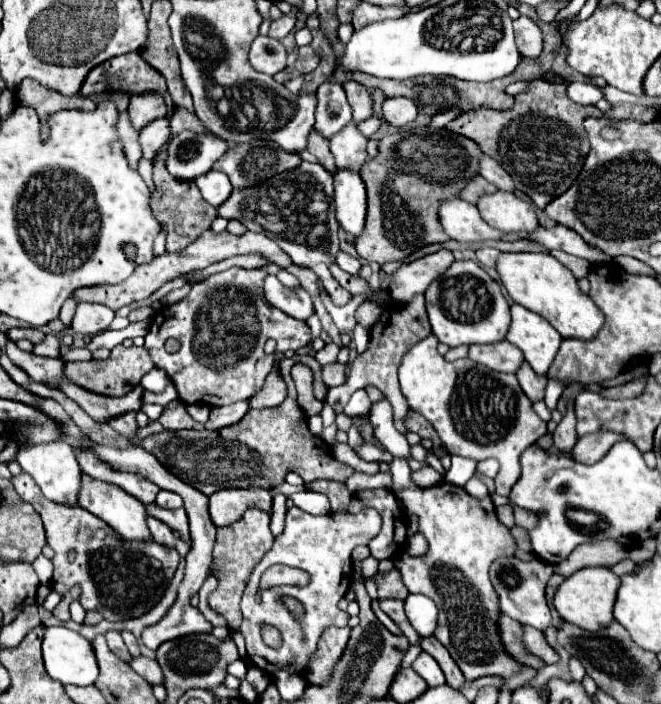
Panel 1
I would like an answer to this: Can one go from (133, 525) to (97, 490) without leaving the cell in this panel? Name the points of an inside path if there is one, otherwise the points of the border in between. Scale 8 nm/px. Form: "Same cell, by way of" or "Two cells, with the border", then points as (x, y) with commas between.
Same cell, by way of (112, 510)

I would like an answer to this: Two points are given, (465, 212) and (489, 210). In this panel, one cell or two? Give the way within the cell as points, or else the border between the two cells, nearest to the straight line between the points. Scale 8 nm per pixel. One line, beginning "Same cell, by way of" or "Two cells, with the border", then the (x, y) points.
Two cells, with the border (476, 204), (480, 217), (490, 227), (494, 227), (494, 229), (503, 231), (511, 236)

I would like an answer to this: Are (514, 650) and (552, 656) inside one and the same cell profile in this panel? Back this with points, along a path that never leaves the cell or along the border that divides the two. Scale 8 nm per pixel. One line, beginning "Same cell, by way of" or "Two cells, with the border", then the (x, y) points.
Two cells, with the border (521, 624), (521, 646), (524, 646), (525, 650), (528, 651), (529, 654), (533, 655), (533, 658), (541, 659), (541, 662), (544, 662), (545, 665)

